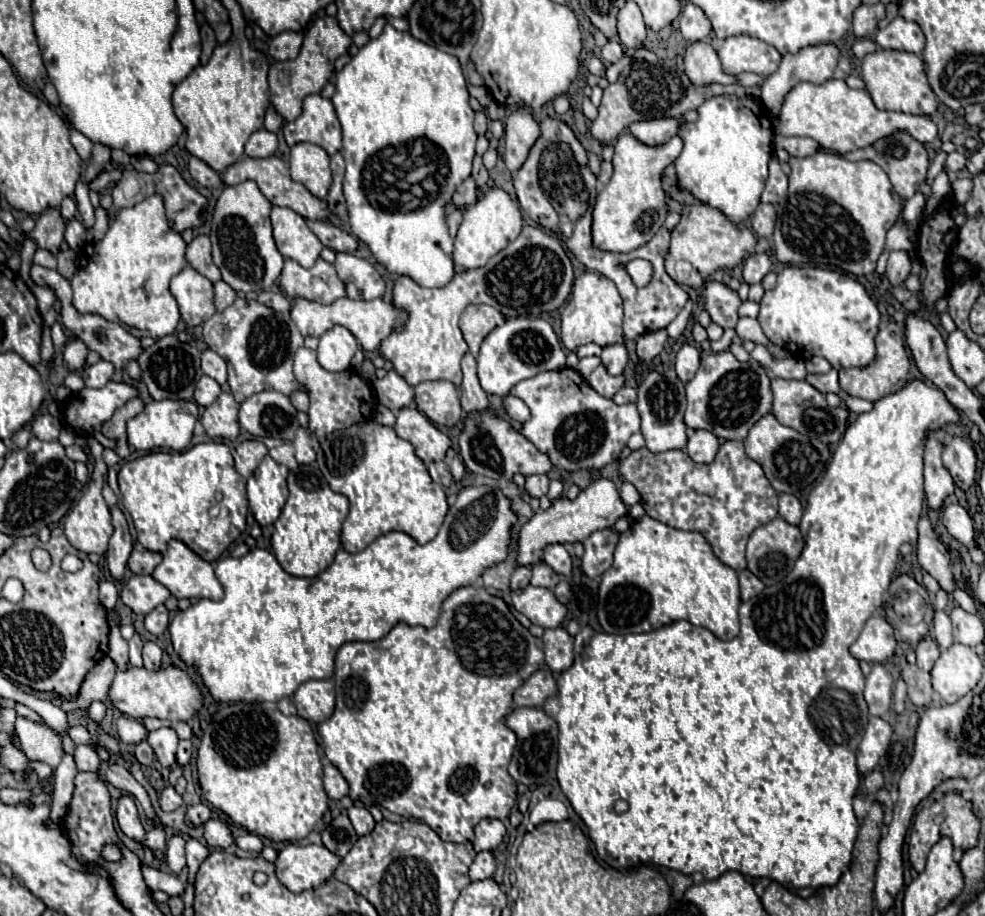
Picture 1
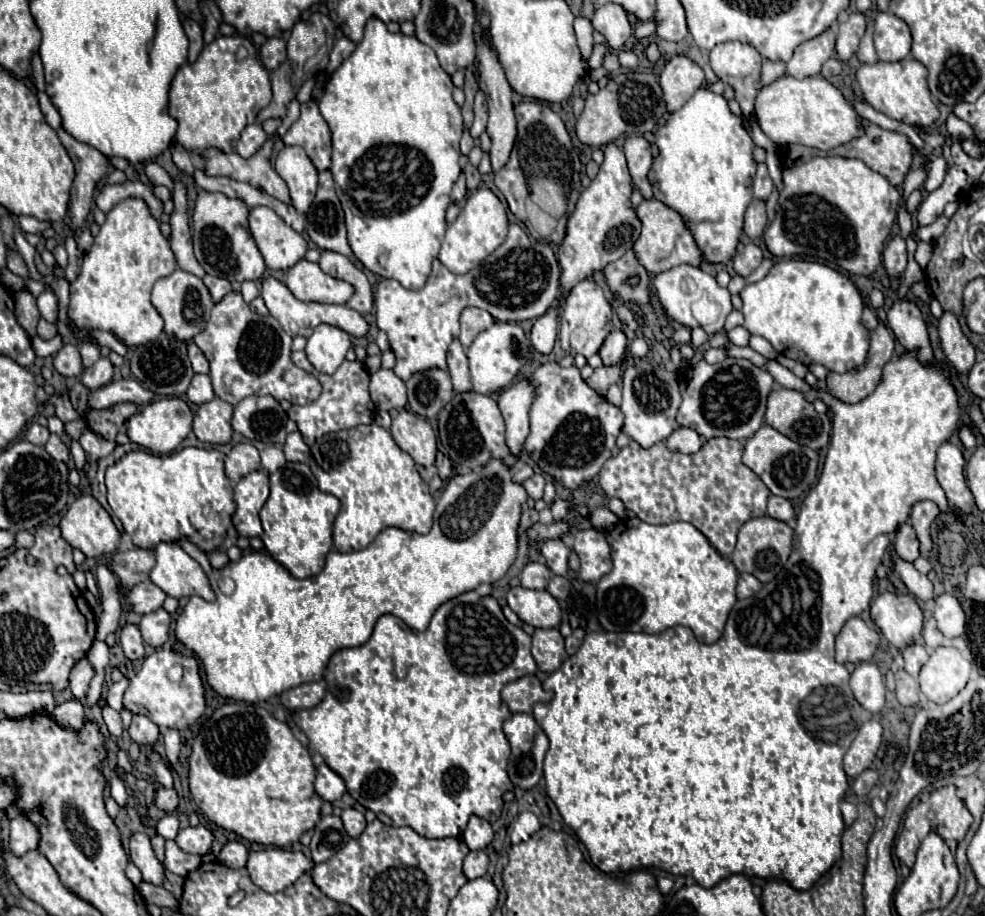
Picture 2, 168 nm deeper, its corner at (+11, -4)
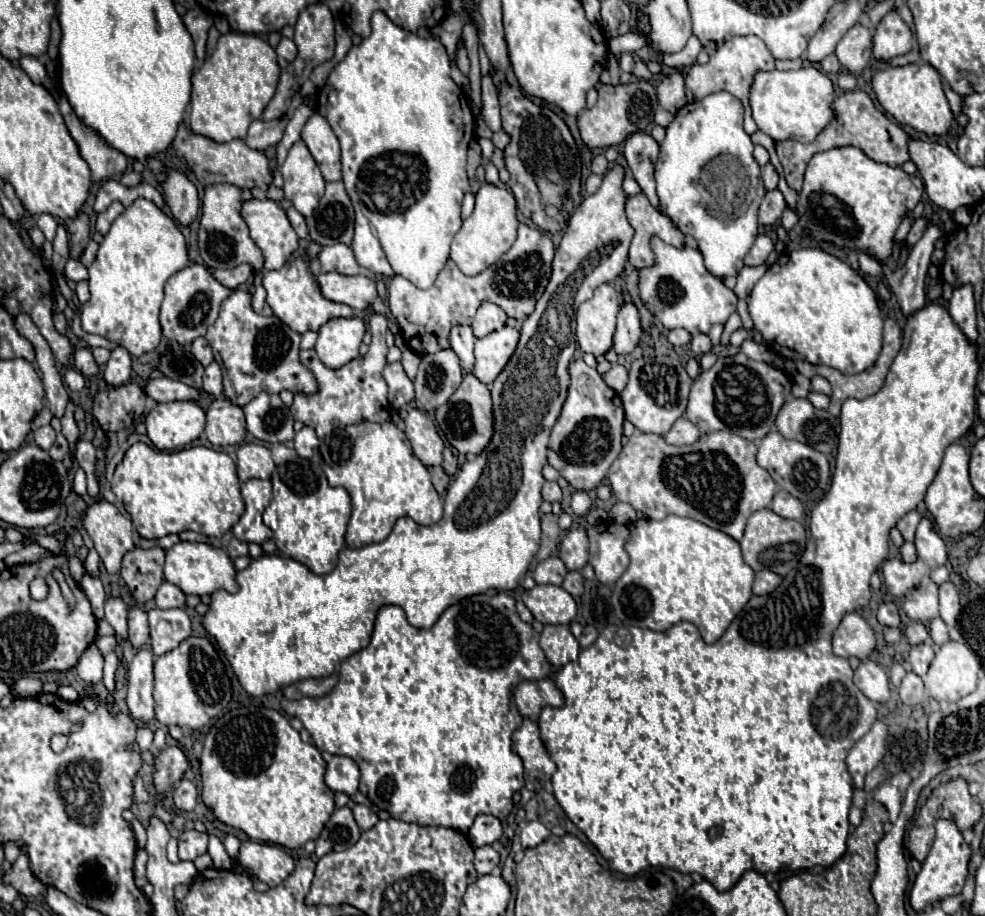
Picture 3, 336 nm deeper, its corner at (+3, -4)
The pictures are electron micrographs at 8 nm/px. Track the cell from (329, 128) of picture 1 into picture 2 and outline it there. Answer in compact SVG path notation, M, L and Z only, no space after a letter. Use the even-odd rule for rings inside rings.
M313 100L301 104L299 120L285 132L285 136L281 136L281 140L287 146L301 146L319 172L331 166L331 132Z

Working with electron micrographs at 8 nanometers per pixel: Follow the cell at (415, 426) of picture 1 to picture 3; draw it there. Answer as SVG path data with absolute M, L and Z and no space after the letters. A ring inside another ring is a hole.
M411 408L405 418L405 434L413 446L415 456L425 466L439 466L443 462L443 440L437 434L435 424L417 408Z

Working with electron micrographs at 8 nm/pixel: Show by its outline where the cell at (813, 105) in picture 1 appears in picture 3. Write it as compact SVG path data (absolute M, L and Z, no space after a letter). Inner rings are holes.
M803 66L799 70L771 70L757 72L749 90L749 108L755 124L767 136L777 140L799 140L813 142L817 134L831 122L833 110L833 84L829 76L819 72L815 66Z

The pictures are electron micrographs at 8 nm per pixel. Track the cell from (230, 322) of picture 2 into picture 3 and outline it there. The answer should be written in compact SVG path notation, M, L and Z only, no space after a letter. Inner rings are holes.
M253 286L235 290L219 310L219 318L207 330L205 338L213 348L215 360L225 370L223 386L225 396L237 406L249 404L259 392L279 394L281 390L313 394L317 390L315 376L299 362L301 336L283 324L277 316L261 316L251 308Z

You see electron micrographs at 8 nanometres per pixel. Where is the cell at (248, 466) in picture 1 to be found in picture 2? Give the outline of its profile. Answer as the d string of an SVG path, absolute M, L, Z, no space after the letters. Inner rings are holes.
M250 442L238 443L225 458L225 474L239 482L243 476L259 470L259 452Z

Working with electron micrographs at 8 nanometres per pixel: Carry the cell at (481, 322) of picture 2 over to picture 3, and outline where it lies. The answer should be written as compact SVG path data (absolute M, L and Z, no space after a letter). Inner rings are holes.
M483 302L477 310L477 316L473 320L473 334L477 338L481 336L487 336L499 328L503 328L507 322L507 314L493 302Z

